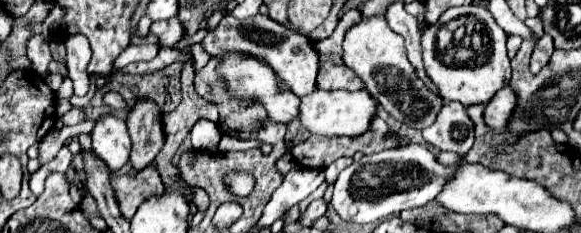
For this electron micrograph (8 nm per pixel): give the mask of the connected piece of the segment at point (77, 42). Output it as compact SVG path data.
M73 35L65 39L67 47L67 67L69 67L69 79L73 81L75 95L85 97L89 93L89 75L87 75L87 63L91 59L89 41L85 35Z

